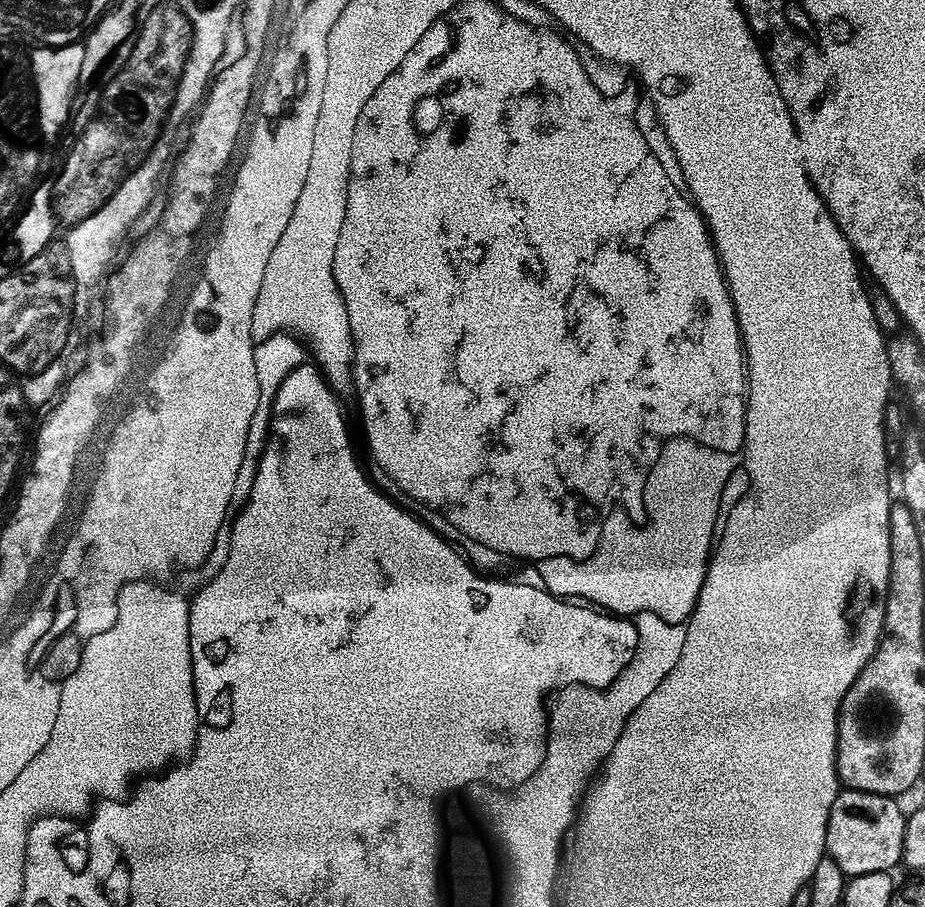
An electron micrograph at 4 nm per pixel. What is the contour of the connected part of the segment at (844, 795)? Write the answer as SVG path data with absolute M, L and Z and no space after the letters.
M841 791L840 797L830 810L828 823L827 855L845 874L845 877L865 876L879 872L891 873L892 868L900 868L904 858L904 835L908 829L906 812L899 808L897 801L891 796L875 796L869 792Z

